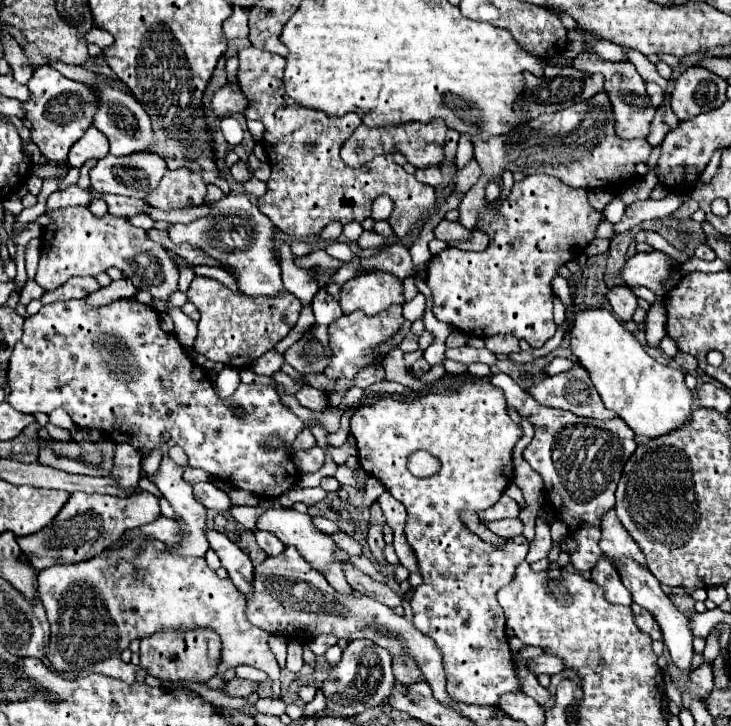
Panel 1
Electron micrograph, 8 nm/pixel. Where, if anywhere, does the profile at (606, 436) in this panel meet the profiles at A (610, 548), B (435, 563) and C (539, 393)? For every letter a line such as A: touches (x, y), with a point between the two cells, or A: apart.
A: touches (600, 531)
B: touches (500, 388)
C: touches (565, 409)

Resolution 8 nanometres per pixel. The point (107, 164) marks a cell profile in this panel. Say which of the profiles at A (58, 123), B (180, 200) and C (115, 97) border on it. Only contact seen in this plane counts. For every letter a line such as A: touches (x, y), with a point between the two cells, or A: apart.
A: apart
B: touches (158, 184)
C: touches (129, 154)

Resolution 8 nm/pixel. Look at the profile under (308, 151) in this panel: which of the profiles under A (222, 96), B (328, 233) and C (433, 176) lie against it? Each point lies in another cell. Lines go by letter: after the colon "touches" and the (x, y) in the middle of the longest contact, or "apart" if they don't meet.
A: touches (245, 97)
B: touches (331, 221)
C: touches (423, 182)

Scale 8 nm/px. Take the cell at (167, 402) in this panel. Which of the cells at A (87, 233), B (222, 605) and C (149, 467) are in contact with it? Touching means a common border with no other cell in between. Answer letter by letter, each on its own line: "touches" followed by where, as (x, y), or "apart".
A: touches (180, 343)
B: touches (181, 554)
C: touches (160, 463)

